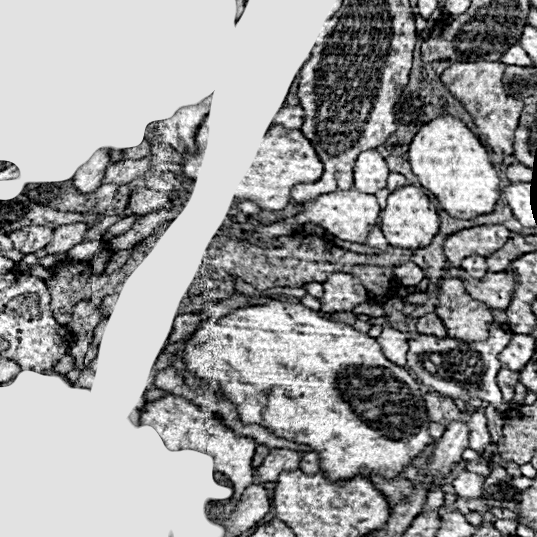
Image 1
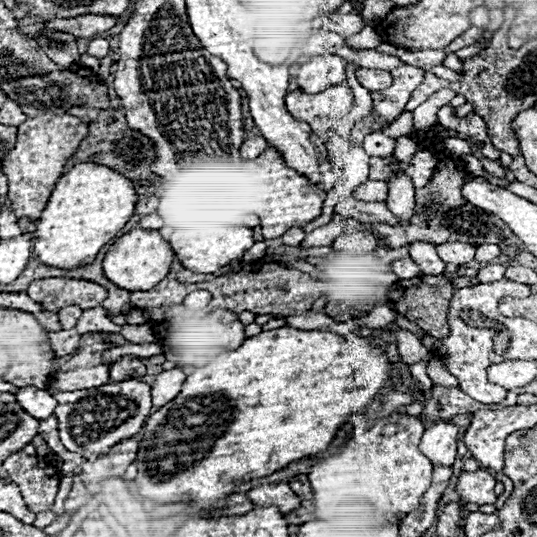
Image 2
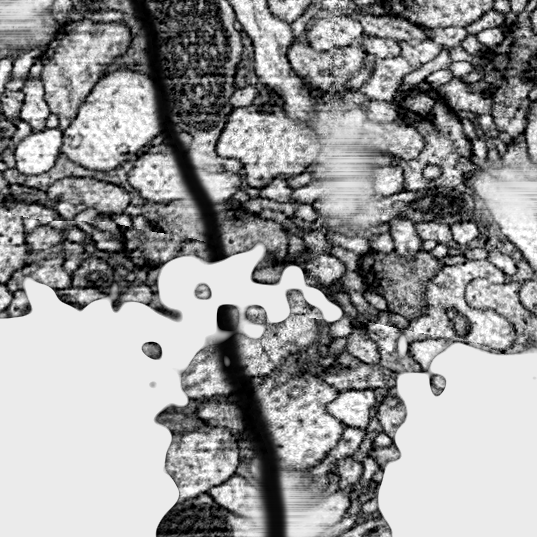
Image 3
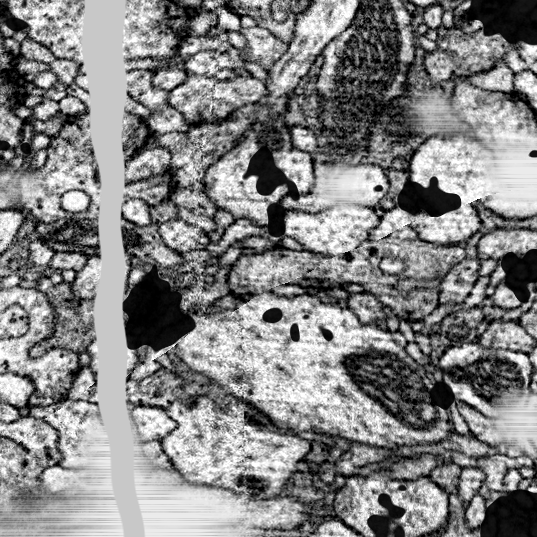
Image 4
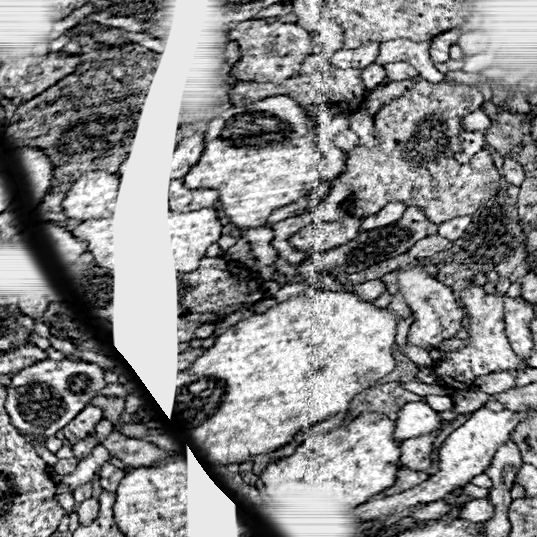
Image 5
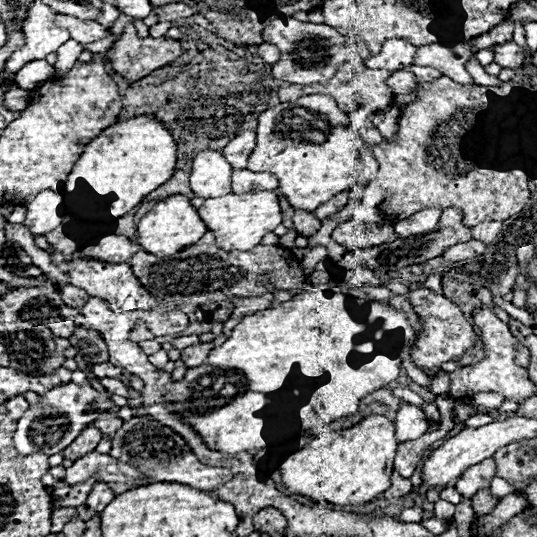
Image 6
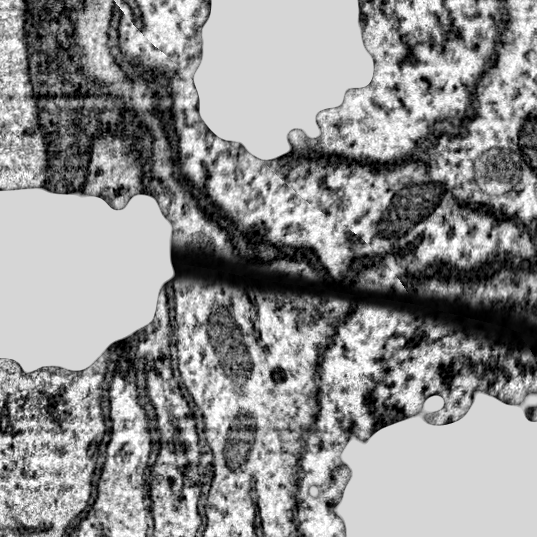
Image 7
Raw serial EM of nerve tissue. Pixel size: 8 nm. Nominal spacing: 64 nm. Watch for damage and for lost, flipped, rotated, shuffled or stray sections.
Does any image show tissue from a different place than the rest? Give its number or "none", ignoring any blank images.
7

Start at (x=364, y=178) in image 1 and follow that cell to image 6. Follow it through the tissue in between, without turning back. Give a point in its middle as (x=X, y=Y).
(x=210, y=176)

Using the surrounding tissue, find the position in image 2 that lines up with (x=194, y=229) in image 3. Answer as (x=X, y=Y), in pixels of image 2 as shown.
(x=179, y=307)

